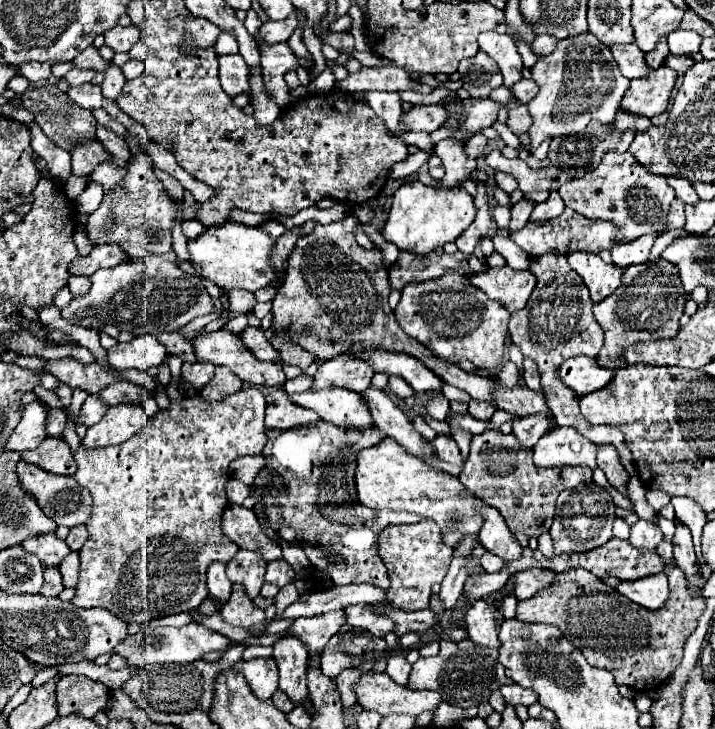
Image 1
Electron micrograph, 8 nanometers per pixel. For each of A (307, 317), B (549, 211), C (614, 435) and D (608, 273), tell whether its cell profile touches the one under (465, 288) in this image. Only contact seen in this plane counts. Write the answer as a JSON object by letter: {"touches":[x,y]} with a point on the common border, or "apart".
{"A":{"touches":[420,342]},"B":"apart","C":{"touches":[508,324]},"D":"apart"}

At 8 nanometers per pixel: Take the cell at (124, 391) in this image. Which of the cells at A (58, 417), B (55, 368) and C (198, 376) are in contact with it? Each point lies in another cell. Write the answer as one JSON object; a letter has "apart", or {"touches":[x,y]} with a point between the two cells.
{"A":"apart","B":{"touches":[107,386]},"C":"apart"}

